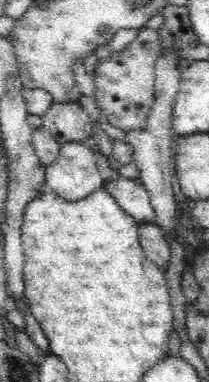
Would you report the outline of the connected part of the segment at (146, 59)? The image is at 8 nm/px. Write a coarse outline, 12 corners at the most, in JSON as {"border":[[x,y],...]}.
{"border":[[144,26],[95,66],[102,121],[142,130],[161,39]]}

